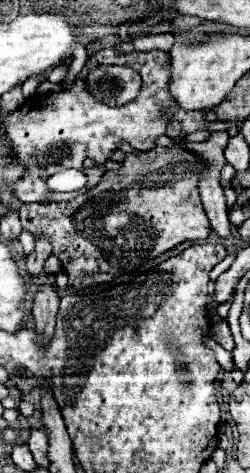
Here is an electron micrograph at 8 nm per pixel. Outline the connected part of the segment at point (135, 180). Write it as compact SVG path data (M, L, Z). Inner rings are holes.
M153 147L151 151L127 153L115 171L105 171L101 181L77 195L67 203L23 203L19 209L23 229L37 235L49 235L53 243L53 255L61 259L63 271L69 277L69 287L89 287L111 281L123 271L131 271L133 265L141 265L183 241L203 241L211 233L209 219L205 215L199 197L199 177L207 169L207 161L183 147Z

